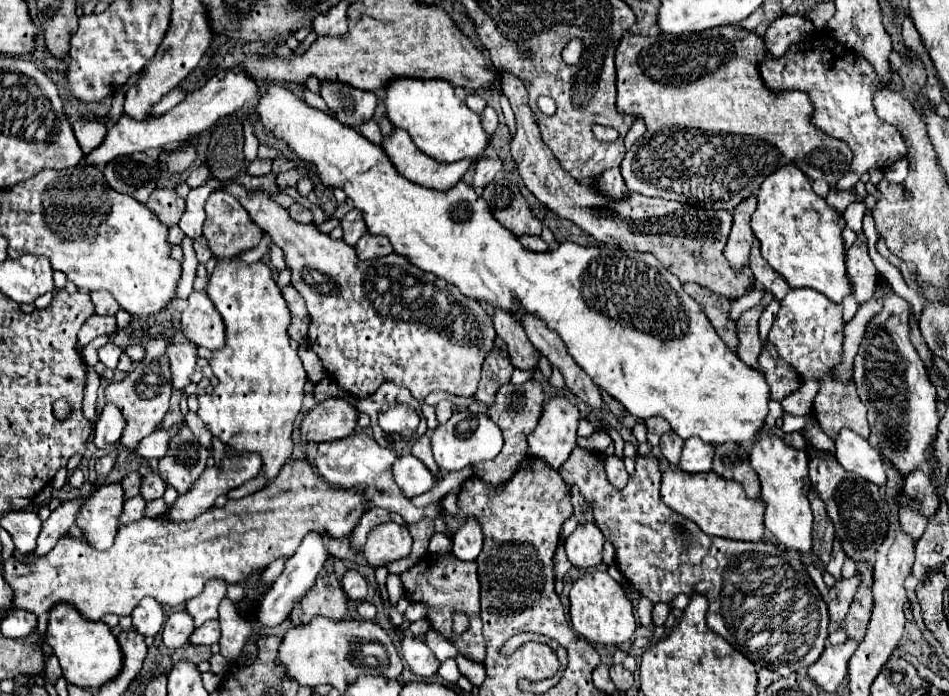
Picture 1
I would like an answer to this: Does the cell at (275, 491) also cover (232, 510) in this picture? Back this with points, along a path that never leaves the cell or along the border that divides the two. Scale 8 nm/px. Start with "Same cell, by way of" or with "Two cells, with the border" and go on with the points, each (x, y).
Same cell, by way of (257, 504)

